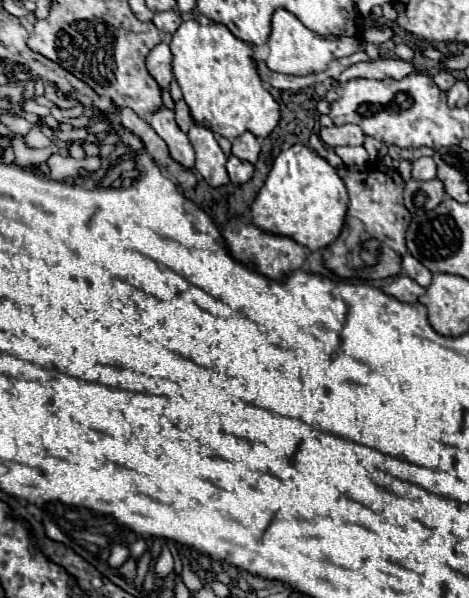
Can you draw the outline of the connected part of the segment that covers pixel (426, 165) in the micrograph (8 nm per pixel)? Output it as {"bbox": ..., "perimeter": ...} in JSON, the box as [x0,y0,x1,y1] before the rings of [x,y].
{"bbox":[412,157,436,181],"perimeter":[[[420,157],[412,163],[412,177],[418,181],[430,181],[436,177],[436,165],[432,161],[432,157]]]}

